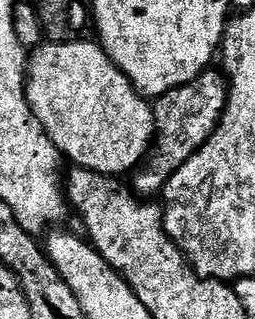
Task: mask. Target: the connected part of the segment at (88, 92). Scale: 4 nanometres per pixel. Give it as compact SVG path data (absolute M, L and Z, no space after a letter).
M87 38L44 42L35 48L25 64L25 91L29 106L48 138L59 147L66 159L68 156L72 160L72 165L117 178L121 172L130 173L152 147L155 134L152 105L135 91L127 76L112 63L102 47L95 42L90 44Z

